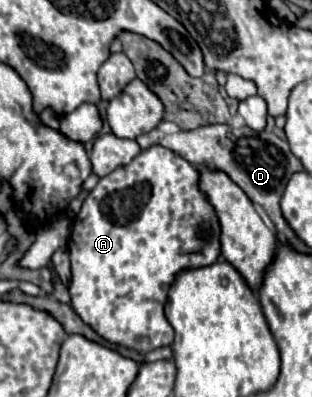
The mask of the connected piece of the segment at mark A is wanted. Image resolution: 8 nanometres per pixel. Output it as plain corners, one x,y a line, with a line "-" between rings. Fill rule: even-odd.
154,144
128,166
120,166
88,192
68,240
72,280
68,284
72,310
98,336
112,344
146,354
174,342
174,330
164,316
164,304
174,278
182,270
210,266
220,258
220,222
208,196
200,190
200,170
170,148

